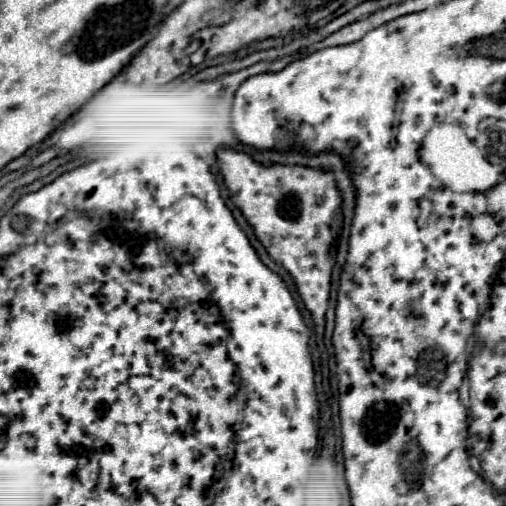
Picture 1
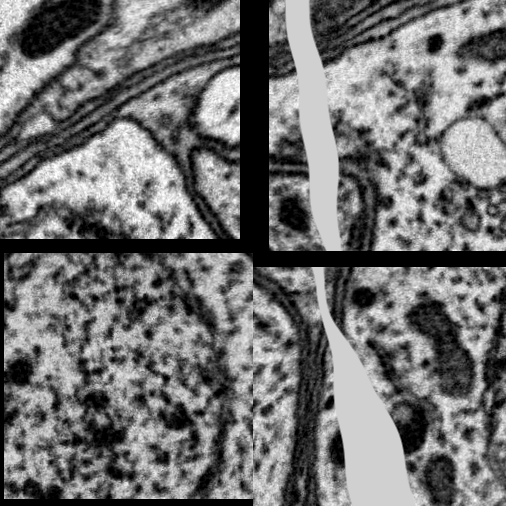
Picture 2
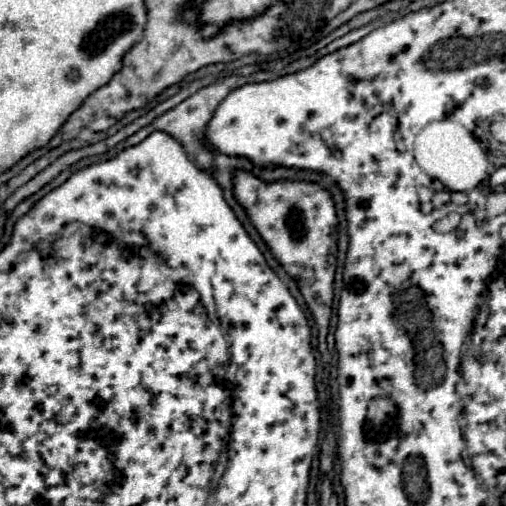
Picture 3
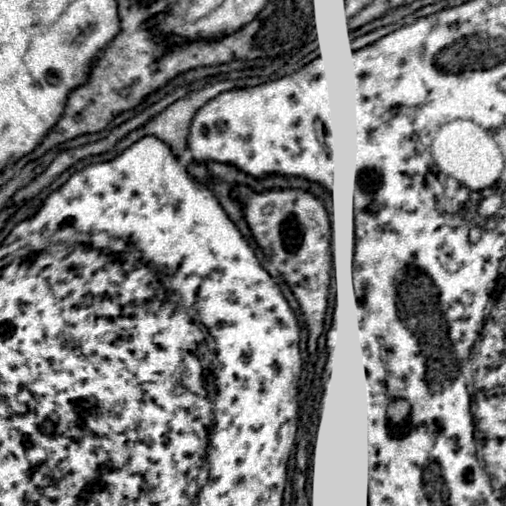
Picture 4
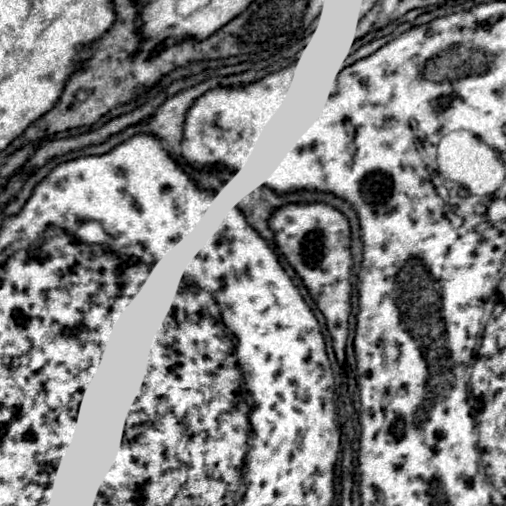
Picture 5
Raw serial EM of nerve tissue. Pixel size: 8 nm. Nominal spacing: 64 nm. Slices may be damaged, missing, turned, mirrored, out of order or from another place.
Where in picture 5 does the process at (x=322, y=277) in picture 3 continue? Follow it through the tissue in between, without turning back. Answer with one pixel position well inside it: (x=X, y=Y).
(x=314, y=237)

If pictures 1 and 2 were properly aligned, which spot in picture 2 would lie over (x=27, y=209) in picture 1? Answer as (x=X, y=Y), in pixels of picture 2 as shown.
(x=3, y=197)

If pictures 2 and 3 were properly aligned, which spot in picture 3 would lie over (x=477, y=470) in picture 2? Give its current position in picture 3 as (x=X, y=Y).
(x=450, y=462)

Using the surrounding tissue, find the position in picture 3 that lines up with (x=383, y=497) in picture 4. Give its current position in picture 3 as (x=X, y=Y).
(x=360, y=498)

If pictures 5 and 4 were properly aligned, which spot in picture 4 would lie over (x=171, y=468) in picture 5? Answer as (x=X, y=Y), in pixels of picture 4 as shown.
(x=131, y=455)

